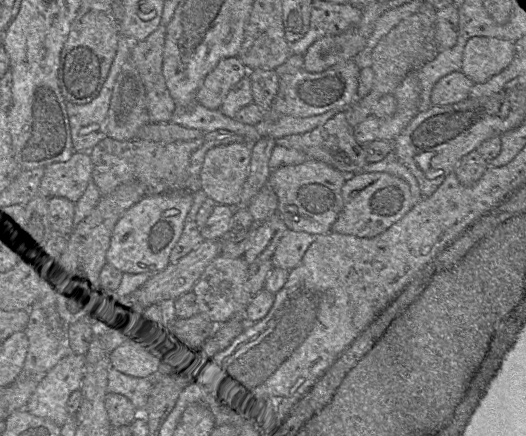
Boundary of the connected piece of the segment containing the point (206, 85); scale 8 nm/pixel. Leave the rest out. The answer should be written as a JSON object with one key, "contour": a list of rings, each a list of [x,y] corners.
{"contour":[[[237,57],[220,60],[196,92],[195,103],[209,110],[219,109],[229,91],[245,76],[247,69]]]}

